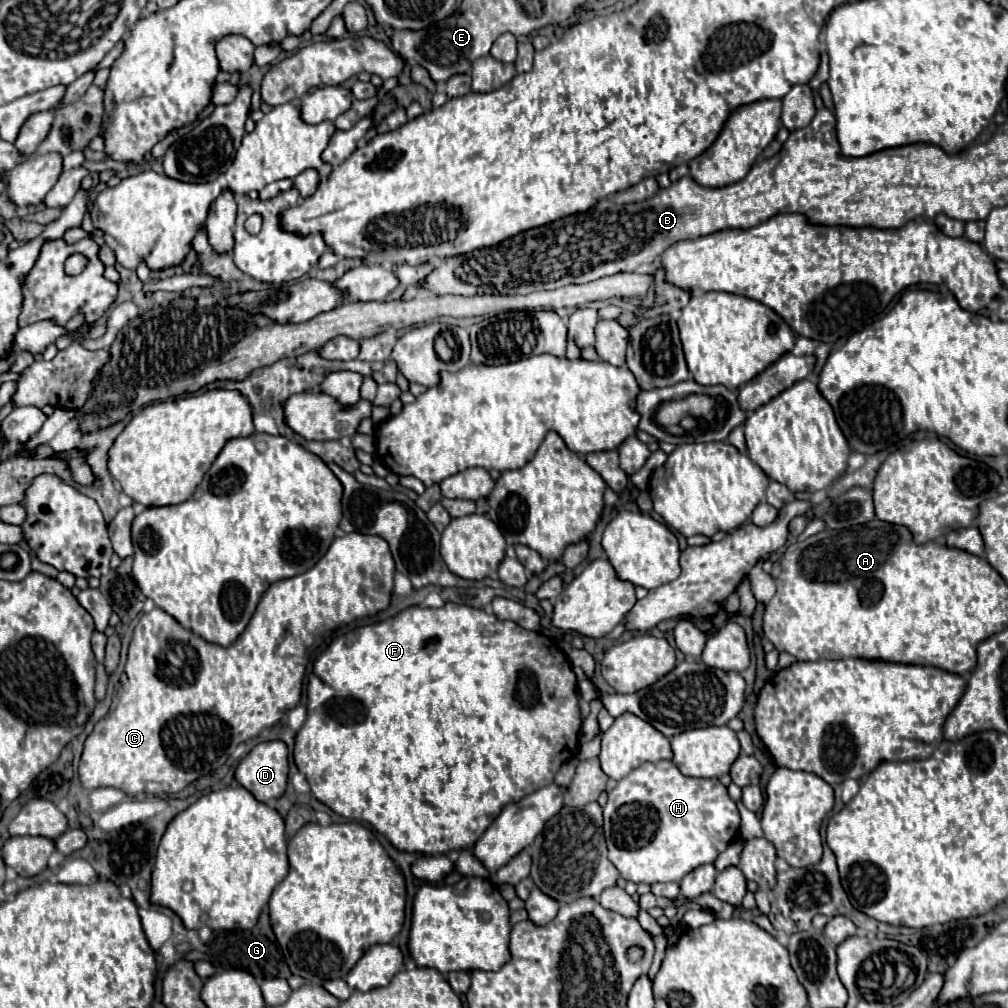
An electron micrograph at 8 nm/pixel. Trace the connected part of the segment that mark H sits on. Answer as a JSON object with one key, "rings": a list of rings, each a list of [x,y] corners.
{"rings":[[[671,760],[657,764],[645,762],[631,774],[619,780],[609,792],[609,800],[603,808],[605,816],[605,840],[609,848],[609,860],[631,882],[679,882],[685,874],[701,864],[713,864],[715,858],[739,836],[739,810],[729,798],[727,788],[717,778],[689,778],[679,772]]]}

